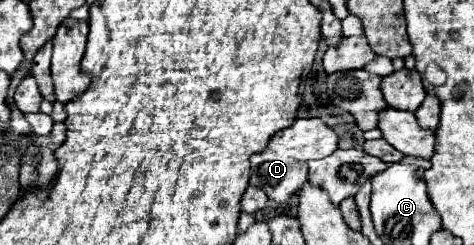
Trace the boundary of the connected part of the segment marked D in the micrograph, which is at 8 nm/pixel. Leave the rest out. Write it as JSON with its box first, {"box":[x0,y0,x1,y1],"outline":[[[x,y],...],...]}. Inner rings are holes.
{"box":[250,119,340,203],"outline":[[[296,119],[292,127],[286,127],[278,131],[270,139],[270,147],[266,147],[264,153],[258,153],[252,157],[252,177],[250,185],[260,187],[266,191],[266,195],[276,203],[286,203],[294,193],[302,189],[306,183],[306,161],[310,159],[322,159],[338,149],[340,137],[334,129],[330,129],[322,119]],[[298,167],[302,171],[298,171]]]}

